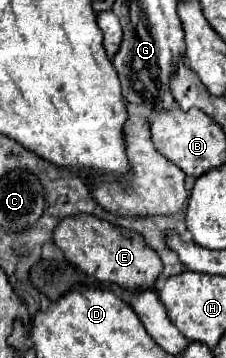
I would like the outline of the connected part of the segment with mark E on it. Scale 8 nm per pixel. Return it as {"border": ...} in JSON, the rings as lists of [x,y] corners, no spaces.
{"border":[[[92,214],[66,216],[54,228],[54,244],[64,252],[66,260],[76,264],[92,282],[114,284],[120,288],[154,288],[158,274],[162,272],[162,262],[158,254],[146,246],[138,232],[114,226]]]}

